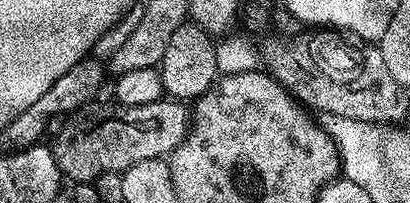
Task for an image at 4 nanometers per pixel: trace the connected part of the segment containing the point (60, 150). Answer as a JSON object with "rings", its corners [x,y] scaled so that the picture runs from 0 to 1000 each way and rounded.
{"rings":[[[393,493],[376,512],[327,512],[324,522],[234,522],[217,512],[163,586],[166,606],[137,660],[137,704],[124,704],[122,734],[149,862],[178,901],[232,901],[234,877],[251,852],[293,857],[317,808],[339,808],[344,788],[400,778],[429,734],[432,709],[449,680],[461,606],[461,567],[446,542],[441,507],[429,493]]]}

